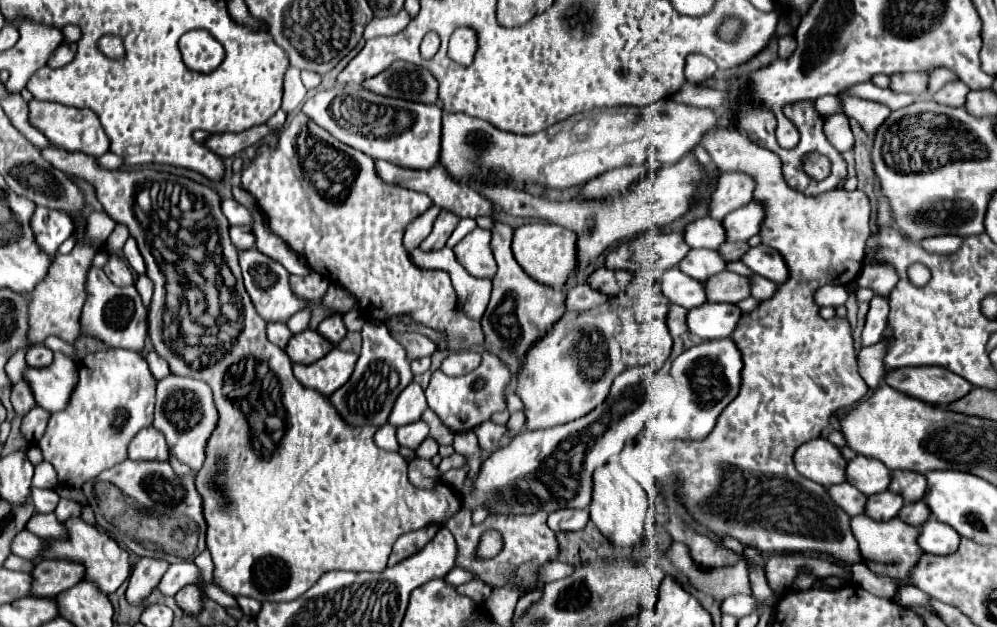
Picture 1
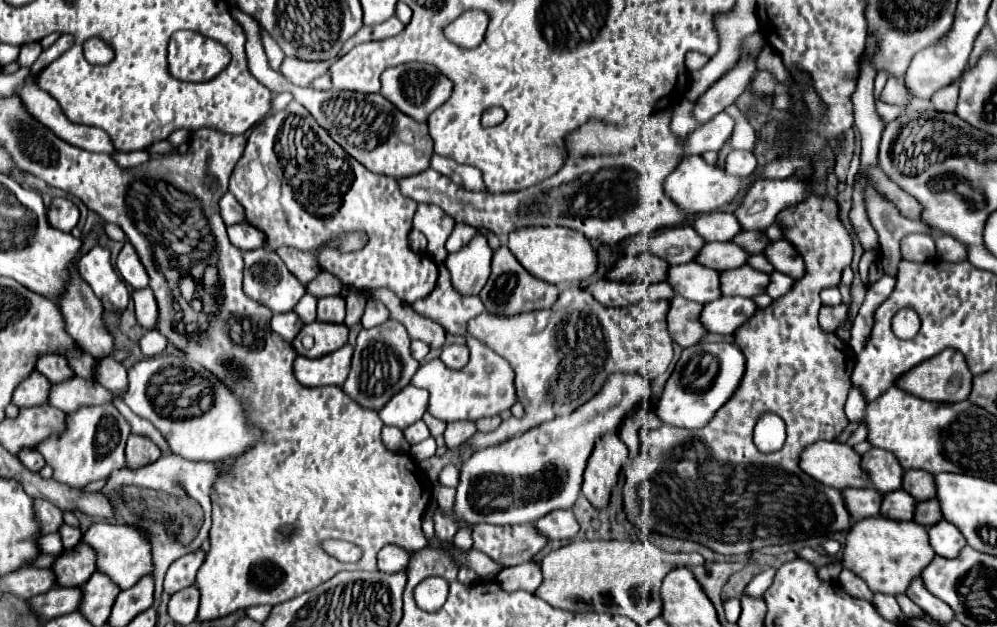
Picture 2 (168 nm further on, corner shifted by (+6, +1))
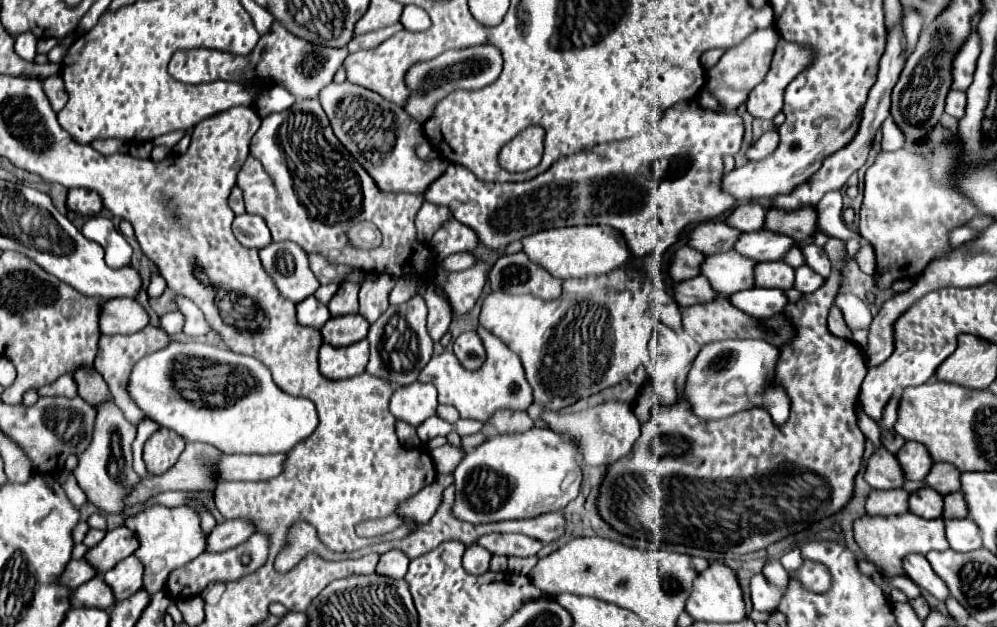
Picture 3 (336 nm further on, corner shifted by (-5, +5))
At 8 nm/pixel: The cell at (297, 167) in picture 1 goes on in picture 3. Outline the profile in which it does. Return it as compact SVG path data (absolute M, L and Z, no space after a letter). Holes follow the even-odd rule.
M299 99L287 111L271 113L263 119L259 131L251 139L251 151L245 165L239 171L237 187L243 191L247 213L265 219L275 243L293 241L307 253L313 251L325 253L325 257L337 265L357 267L367 273L377 273L377 275L387 273L391 277L413 273L419 279L429 279L431 275L431 269L435 265L433 253L427 243L419 241L415 231L415 215L423 205L423 197L413 193L393 193L393 191L379 189L377 183L371 179L371 175L363 169L363 165L359 165L359 161L343 147L343 143L337 141L327 121L327 115L317 99ZM355 221L375 223L383 233L381 247L369 251L349 247L345 239L345 231Z

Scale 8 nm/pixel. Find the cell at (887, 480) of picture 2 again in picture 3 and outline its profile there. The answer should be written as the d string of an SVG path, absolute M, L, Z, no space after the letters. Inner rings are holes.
M907 441L899 449L897 461L905 473L905 479L909 479L909 481L923 481L933 465L927 449L915 441Z

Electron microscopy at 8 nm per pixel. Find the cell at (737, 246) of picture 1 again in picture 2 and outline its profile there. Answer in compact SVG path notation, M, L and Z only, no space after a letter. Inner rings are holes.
M740 231L734 237L734 243L738 243L748 253L764 253L764 249L770 245L770 239L764 235L764 231Z

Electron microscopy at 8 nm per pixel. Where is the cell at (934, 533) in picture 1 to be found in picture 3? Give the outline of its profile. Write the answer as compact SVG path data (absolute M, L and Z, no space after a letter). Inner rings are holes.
M951 519L945 521L945 535L953 551L969 553L981 547L979 527L971 519Z

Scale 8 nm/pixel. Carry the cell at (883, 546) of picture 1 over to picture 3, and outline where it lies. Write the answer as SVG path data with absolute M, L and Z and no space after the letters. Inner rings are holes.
M911 513L905 515L889 515L889 517L881 517L881 515L863 515L855 521L855 541L859 545L859 549L863 551L865 559L869 563L873 563L877 567L877 571L891 579L891 577L905 577L905 569L903 569L903 559L911 553L921 553L927 555L929 551L947 551L947 539L945 539L945 525L943 519L921 519L915 517Z

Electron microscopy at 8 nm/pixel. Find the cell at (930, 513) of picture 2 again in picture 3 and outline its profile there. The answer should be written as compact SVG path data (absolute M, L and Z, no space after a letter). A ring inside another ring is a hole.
M949 493L945 495L945 505L943 505L943 519L963 519L967 517L967 507L963 501L963 493Z

